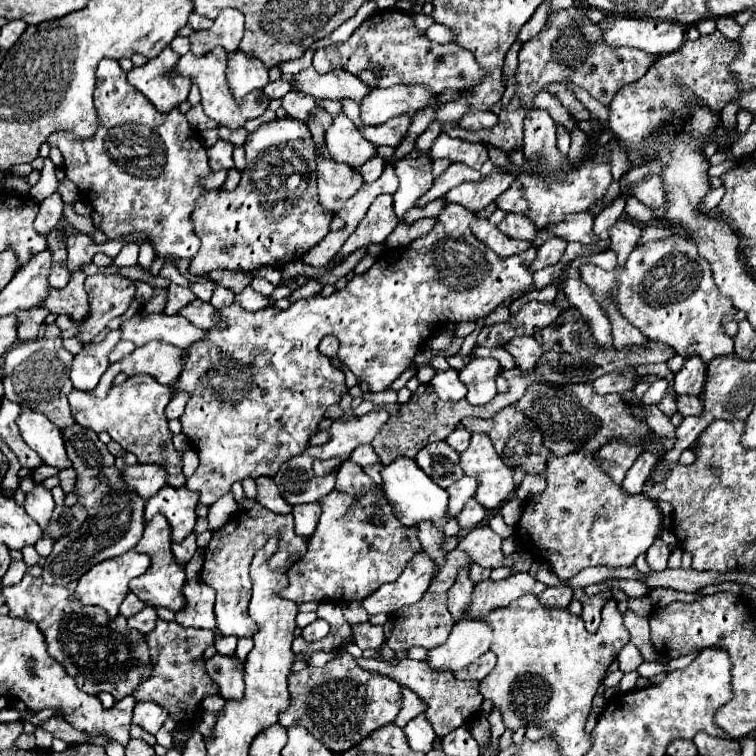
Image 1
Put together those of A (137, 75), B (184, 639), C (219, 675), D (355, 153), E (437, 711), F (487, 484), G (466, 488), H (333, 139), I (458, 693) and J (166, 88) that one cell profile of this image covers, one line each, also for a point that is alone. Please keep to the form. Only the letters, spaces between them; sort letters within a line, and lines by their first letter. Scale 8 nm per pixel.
A J
B
C
D H
E I
F
G

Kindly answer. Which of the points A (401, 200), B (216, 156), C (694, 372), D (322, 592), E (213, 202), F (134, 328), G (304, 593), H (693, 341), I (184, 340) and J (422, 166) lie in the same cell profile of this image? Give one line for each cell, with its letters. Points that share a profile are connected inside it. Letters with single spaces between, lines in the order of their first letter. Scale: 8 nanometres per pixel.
A J
B
C
D G
E
F I
H

